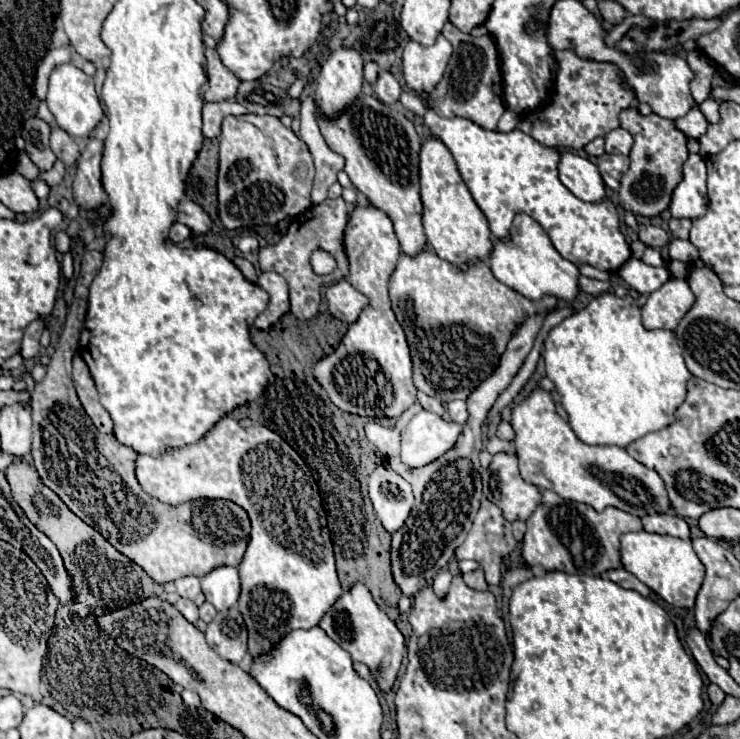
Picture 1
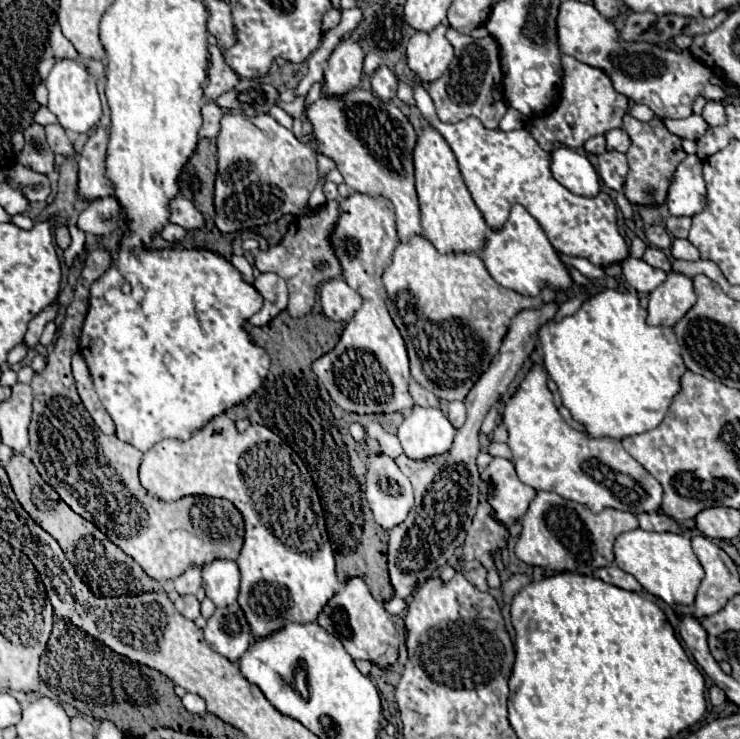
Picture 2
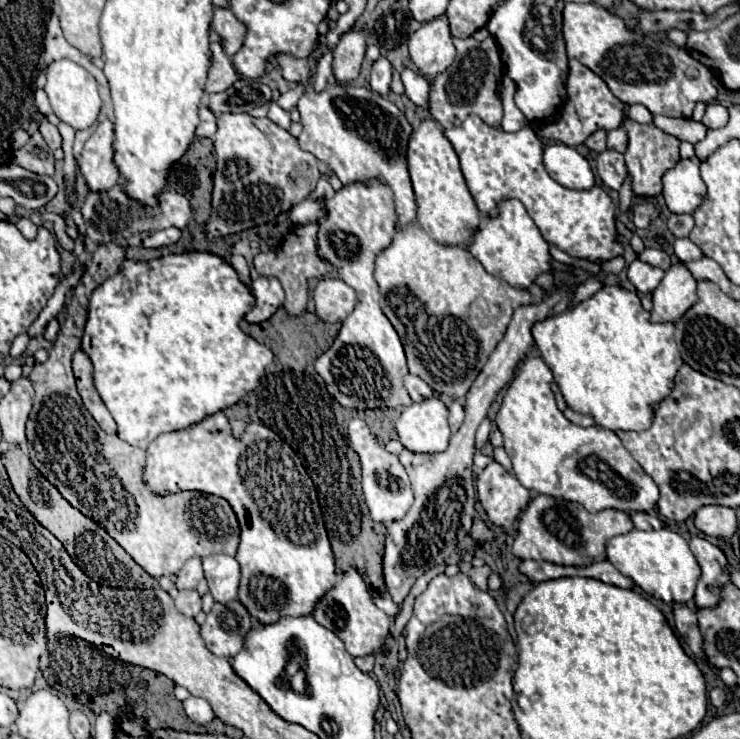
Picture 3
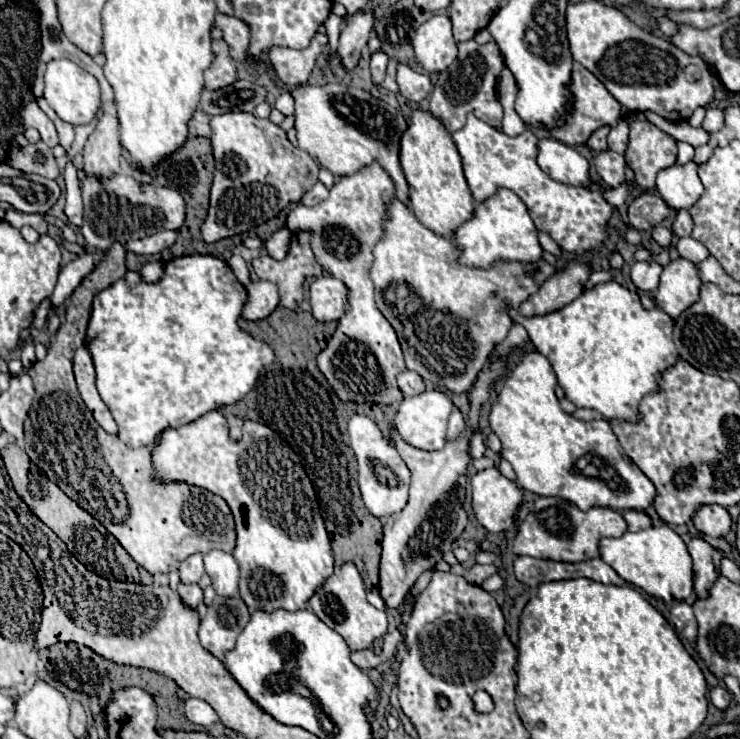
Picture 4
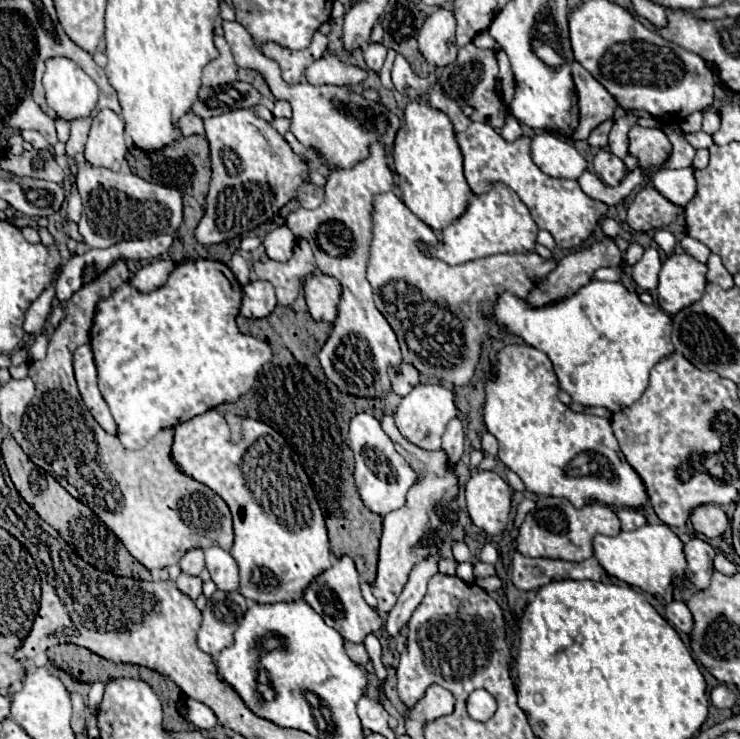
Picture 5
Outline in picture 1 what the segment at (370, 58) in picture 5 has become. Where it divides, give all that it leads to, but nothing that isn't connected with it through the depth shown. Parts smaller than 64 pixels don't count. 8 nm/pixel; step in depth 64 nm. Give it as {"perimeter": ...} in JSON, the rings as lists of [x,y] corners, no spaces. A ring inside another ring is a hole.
{"perimeter":[[[380,70],[378,80],[374,82],[374,92],[376,92],[376,96],[378,96],[384,104],[394,104],[394,102],[400,98],[402,88],[400,88],[400,84],[396,82],[396,78],[394,78],[390,72]]]}

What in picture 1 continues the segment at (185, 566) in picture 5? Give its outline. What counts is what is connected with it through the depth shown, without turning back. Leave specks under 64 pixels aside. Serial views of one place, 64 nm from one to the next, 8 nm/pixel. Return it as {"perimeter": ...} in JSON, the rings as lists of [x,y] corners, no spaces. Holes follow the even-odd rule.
{"perimeter":[[[184,576],[184,578],[178,578],[176,580],[176,592],[182,596],[182,598],[190,598],[194,600],[200,592],[200,578],[196,576]]]}

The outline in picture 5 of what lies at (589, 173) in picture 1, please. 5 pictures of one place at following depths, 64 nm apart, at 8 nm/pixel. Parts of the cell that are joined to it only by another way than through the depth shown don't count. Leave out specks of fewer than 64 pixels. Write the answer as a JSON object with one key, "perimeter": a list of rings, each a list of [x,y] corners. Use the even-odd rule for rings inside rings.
{"perimeter":[[[542,132],[532,138],[530,156],[534,164],[552,178],[578,180],[578,176],[586,170],[586,160],[578,154],[578,150],[568,140],[550,132]]]}

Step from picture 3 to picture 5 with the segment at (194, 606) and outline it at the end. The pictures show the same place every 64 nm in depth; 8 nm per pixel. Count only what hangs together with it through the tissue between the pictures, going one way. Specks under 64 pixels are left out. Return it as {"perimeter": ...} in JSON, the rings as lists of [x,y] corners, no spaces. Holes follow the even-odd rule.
{"perimeter":[[[180,574],[178,580],[176,580],[176,586],[186,594],[190,596],[192,600],[196,600],[200,594],[202,594],[202,580],[198,576],[190,576],[190,574]]]}

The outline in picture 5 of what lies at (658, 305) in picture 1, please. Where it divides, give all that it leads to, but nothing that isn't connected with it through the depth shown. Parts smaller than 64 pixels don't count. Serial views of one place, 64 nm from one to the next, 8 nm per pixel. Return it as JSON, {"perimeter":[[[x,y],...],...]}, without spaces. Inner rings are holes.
{"perimeter":[[[686,252],[672,254],[666,258],[660,270],[658,304],[668,314],[676,314],[688,304],[700,300],[706,288],[708,266],[698,262]]]}

